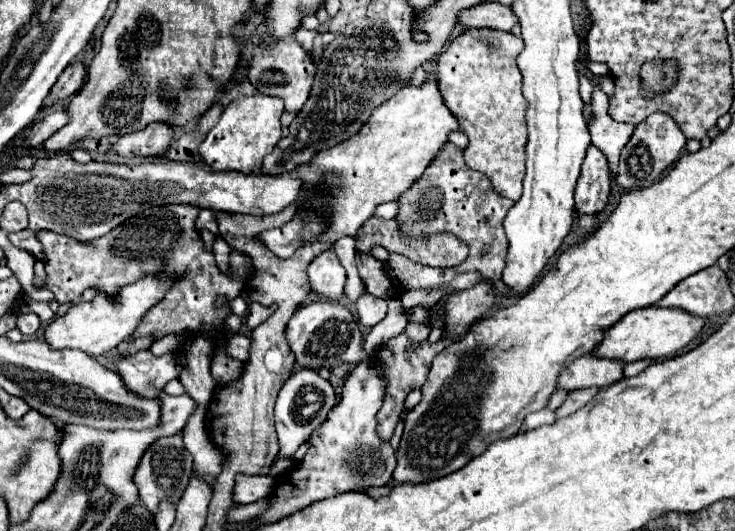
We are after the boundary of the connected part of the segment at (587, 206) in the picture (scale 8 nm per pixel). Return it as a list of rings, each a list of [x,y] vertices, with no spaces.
[[[591,144],[575,188],[577,214],[597,212],[597,200],[607,200],[607,192],[611,192],[611,180],[613,174],[609,168],[609,160],[597,146]]]

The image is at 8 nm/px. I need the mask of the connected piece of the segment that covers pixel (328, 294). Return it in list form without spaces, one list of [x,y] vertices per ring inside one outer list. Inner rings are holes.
[[[327,250],[323,254],[319,254],[307,268],[307,276],[309,276],[309,284],[311,284],[311,292],[315,292],[317,296],[325,298],[325,300],[335,300],[341,302],[345,292],[345,268],[339,264],[337,256]]]

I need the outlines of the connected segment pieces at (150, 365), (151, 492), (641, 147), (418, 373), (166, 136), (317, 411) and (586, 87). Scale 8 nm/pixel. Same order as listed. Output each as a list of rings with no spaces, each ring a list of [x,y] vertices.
[[[141,350],[135,356],[119,358],[115,370],[123,376],[129,390],[145,398],[155,398],[169,380],[181,374],[181,358],[175,352],[155,358],[147,350]]]
[[[183,430],[177,432],[175,436],[165,436],[155,440],[155,444],[151,444],[147,452],[143,452],[143,460],[135,470],[135,486],[139,488],[139,500],[147,506],[151,514],[155,514],[155,508],[159,508],[163,500],[177,504],[189,484],[191,468],[193,468],[193,458],[183,444]]]
[[[653,112],[647,120],[643,120],[641,124],[635,126],[631,140],[621,150],[619,178],[615,178],[617,186],[621,186],[625,190],[635,190],[635,188],[653,184],[663,174],[663,170],[677,160],[685,142],[687,142],[687,138],[683,136],[683,132],[679,132],[677,124],[671,122],[669,116],[663,116],[663,112],[659,112],[659,114]]]
[[[399,334],[397,338],[389,340],[383,348],[379,348],[373,356],[371,356],[371,362],[373,364],[379,364],[385,368],[387,372],[387,392],[385,392],[385,402],[381,406],[381,410],[377,412],[377,434],[383,442],[389,442],[389,438],[393,436],[393,430],[401,418],[401,412],[403,412],[403,406],[405,406],[405,398],[411,390],[415,388],[421,388],[427,380],[427,374],[429,374],[429,368],[431,368],[431,358],[435,356],[433,354],[433,348],[437,350],[437,346],[431,346],[429,342],[423,342],[417,350],[415,350],[415,356],[411,360],[405,360],[405,348],[407,348],[407,342],[409,338],[405,334]]]
[[[153,122],[143,130],[121,136],[113,144],[113,152],[117,152],[119,156],[131,154],[141,158],[163,156],[173,142],[175,142],[175,128],[167,126],[165,122]]]
[[[297,370],[291,374],[287,384],[279,390],[277,404],[275,404],[275,426],[279,436],[279,458],[291,458],[297,448],[307,442],[307,436],[327,420],[329,410],[335,406],[335,392],[327,380],[323,380],[313,370]]]
[[[583,74],[583,78],[579,78],[579,82],[581,82],[581,98],[583,98],[583,102],[585,102],[585,118],[589,118],[589,100],[591,100],[591,90],[593,90],[593,86],[591,86],[591,82],[589,82],[589,78]]]

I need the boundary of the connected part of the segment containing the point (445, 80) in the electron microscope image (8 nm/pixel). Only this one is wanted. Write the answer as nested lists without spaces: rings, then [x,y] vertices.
[[[471,28],[459,34],[449,46],[439,54],[433,64],[433,76],[437,78],[439,92],[457,118],[461,130],[469,138],[469,146],[463,150],[465,162],[469,168],[487,174],[493,182],[493,188],[511,200],[519,200],[521,196],[521,180],[525,176],[525,108],[527,102],[521,94],[521,72],[515,64],[517,54],[523,50],[523,40],[511,32],[499,32],[493,28]]]

